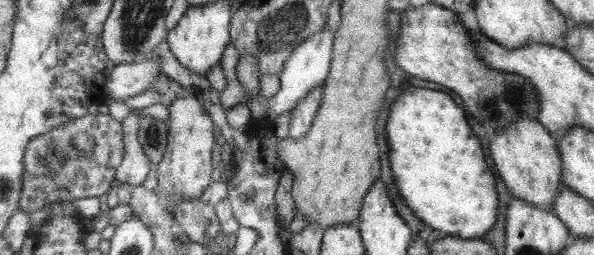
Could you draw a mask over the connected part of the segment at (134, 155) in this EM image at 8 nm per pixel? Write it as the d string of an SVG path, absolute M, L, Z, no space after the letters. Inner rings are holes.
M130 110L129 114L122 121L125 131L126 153L124 161L118 168L116 174L117 183L127 185L141 185L149 172L151 172L151 162L149 155L145 152L145 147L139 140L141 119Z

